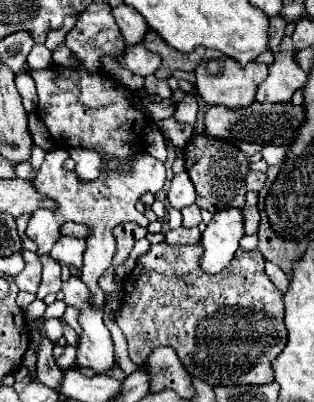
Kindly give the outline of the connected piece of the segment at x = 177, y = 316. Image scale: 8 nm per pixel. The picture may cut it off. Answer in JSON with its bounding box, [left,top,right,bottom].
[117,242,287,386]

